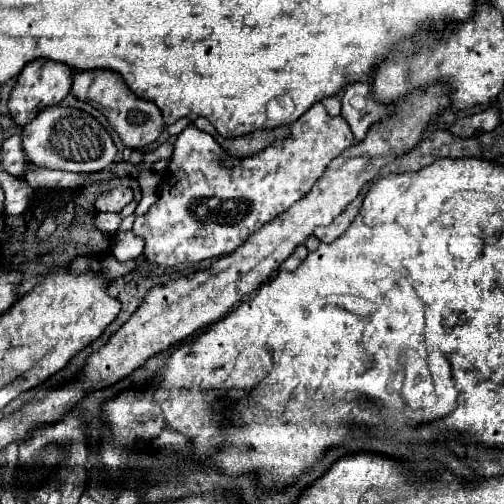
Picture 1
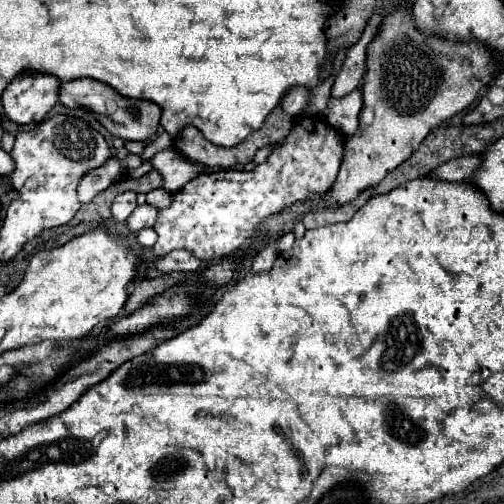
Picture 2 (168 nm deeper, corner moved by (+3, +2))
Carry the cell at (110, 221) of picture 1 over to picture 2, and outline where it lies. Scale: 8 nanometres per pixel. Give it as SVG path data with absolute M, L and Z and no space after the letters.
M139 205L135 211L133 211L133 215L129 215L129 219L127 219L127 223L125 223L125 227L127 227L127 231L131 231L131 233L137 233L139 229L143 229L143 227L153 227L155 223L157 223L157 213L159 213L159 209L157 207L153 207L153 205Z

